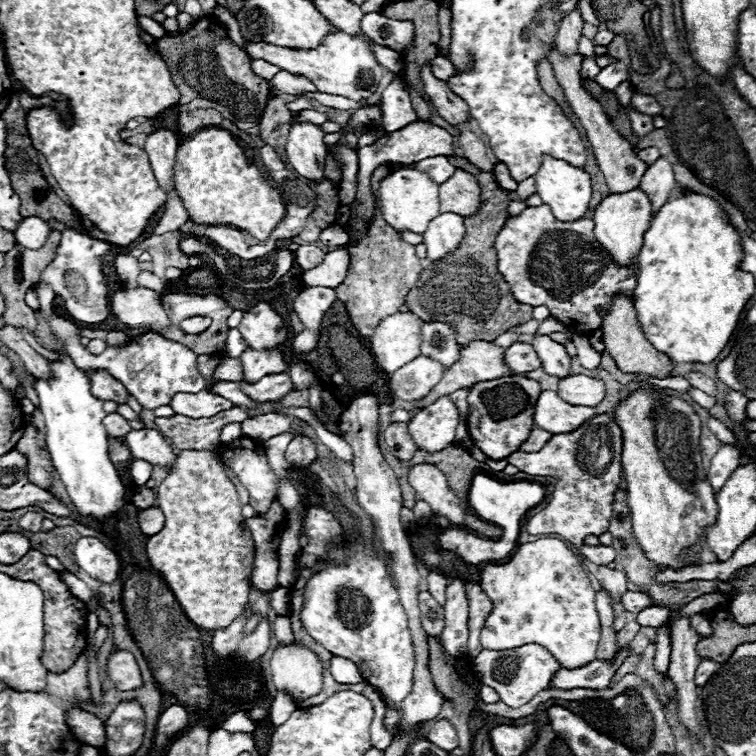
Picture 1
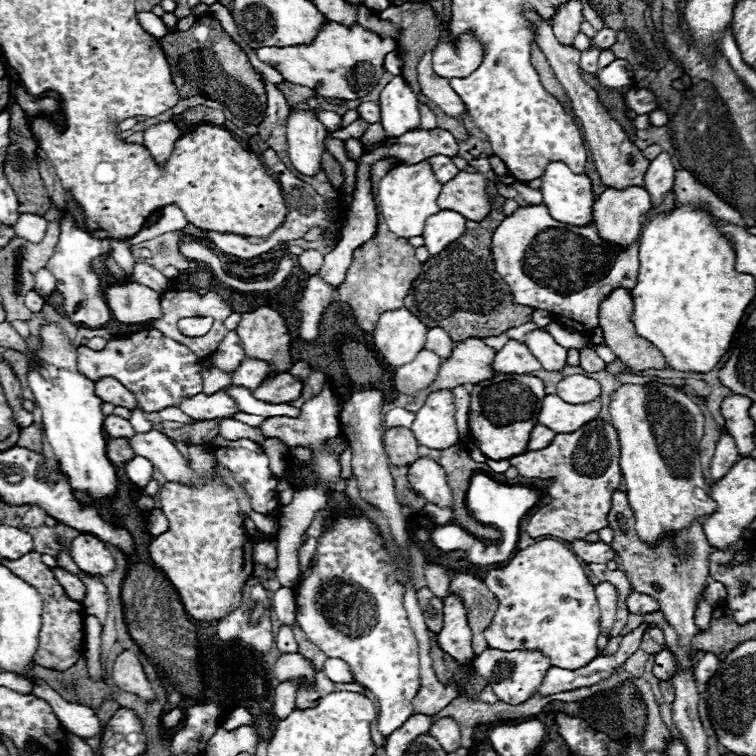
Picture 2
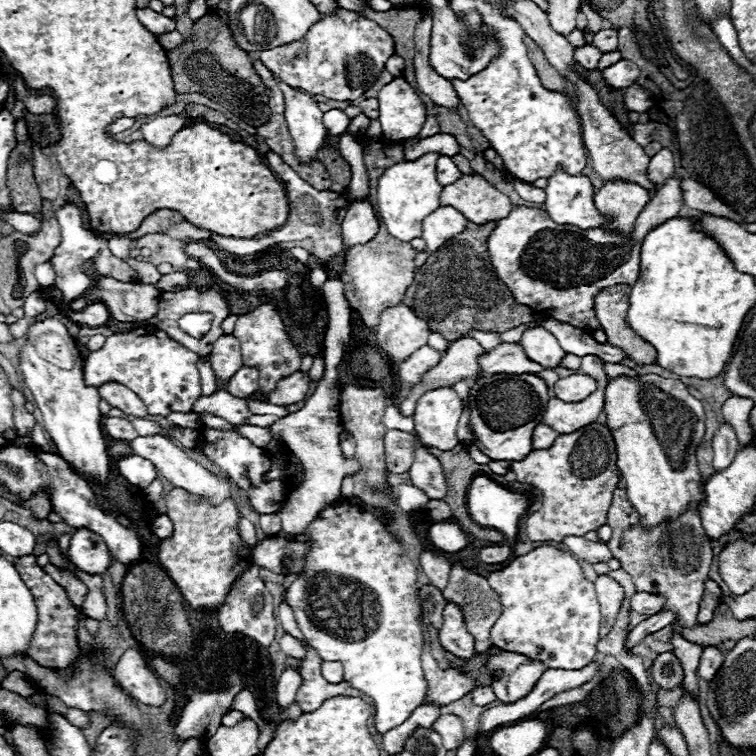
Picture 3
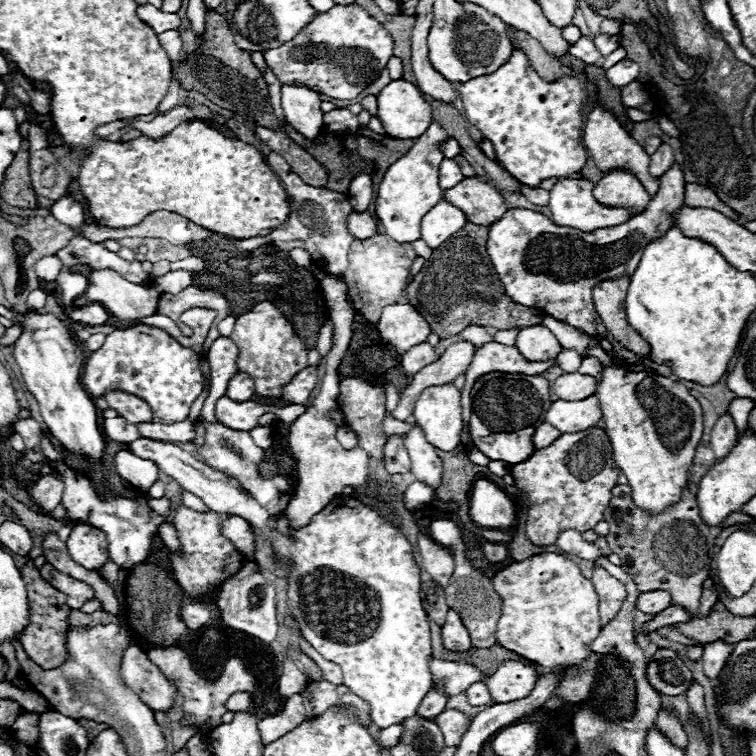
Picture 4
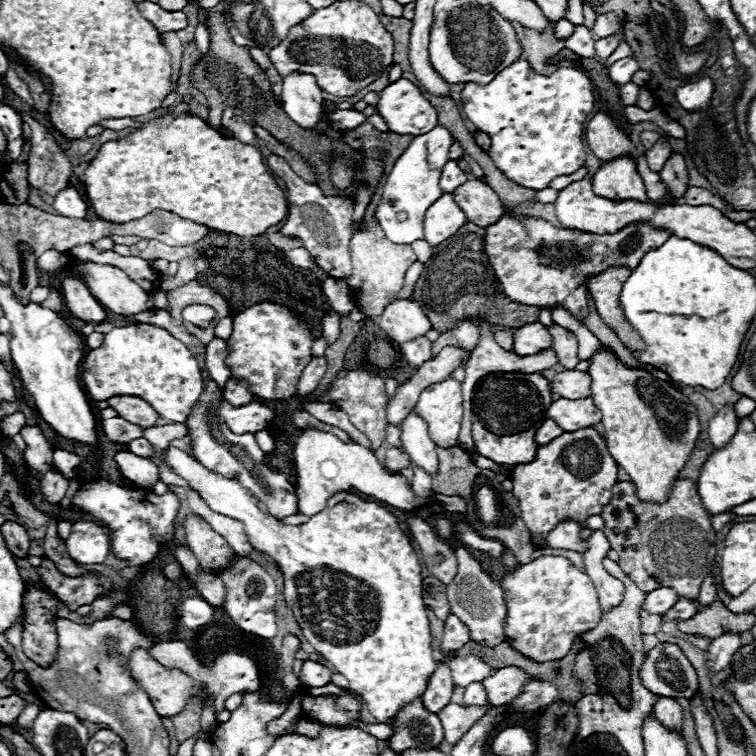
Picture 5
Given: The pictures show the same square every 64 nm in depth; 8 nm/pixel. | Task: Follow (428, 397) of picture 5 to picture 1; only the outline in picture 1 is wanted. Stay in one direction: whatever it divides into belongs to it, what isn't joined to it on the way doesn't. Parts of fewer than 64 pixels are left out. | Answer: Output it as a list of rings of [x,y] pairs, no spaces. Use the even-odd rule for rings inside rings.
[[[448,396],[422,408],[408,424],[408,432],[418,448],[426,452],[440,452],[454,444],[458,426],[458,410]]]

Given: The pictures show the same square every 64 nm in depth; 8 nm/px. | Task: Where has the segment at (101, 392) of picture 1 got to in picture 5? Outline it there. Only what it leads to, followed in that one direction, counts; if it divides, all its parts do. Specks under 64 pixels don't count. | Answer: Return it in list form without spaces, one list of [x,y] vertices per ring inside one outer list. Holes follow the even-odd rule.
[[[112,396],[110,406],[128,422],[134,422],[142,428],[152,428],[156,426],[156,420],[160,418],[156,414],[156,410],[152,410],[152,406],[148,402],[144,402],[142,398],[132,398],[132,396]]]

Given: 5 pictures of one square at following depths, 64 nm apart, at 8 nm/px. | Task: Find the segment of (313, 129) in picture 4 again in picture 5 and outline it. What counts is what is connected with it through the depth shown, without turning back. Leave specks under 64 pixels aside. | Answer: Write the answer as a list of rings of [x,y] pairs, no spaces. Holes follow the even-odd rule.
[[[292,72],[284,78],[280,104],[282,110],[302,128],[314,128],[322,118],[322,88],[312,74]]]

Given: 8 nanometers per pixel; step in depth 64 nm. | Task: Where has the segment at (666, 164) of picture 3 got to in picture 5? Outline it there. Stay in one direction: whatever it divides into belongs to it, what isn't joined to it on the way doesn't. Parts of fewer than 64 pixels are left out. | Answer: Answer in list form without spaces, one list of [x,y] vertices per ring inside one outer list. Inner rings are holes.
[[[660,136],[656,140],[656,144],[650,150],[646,150],[646,162],[648,162],[650,170],[652,172],[660,172],[664,168],[666,160],[670,158],[670,154],[672,154],[672,148],[670,148],[668,136]]]

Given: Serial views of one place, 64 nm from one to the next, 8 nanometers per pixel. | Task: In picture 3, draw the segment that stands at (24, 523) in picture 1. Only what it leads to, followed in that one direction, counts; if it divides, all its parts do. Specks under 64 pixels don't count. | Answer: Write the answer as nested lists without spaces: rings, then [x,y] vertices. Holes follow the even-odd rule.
[[[42,492],[32,494],[32,498],[26,502],[26,508],[30,508],[36,518],[46,518],[52,512],[50,498],[48,498],[48,494],[42,494]]]

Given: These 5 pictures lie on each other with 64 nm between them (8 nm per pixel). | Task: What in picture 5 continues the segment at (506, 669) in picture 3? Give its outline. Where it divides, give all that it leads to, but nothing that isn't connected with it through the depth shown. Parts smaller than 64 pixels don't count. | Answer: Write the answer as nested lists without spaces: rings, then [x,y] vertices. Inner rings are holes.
[[[506,666],[506,668],[496,670],[492,676],[484,678],[482,684],[486,688],[488,702],[492,706],[500,706],[516,698],[520,694],[520,688],[526,684],[526,680],[528,680],[528,674],[524,670]]]

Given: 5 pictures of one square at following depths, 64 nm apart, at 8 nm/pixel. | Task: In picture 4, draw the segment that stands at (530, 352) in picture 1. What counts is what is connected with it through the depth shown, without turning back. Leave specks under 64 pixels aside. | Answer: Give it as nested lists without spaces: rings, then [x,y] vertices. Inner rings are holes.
[[[486,342],[484,346],[480,346],[474,356],[472,362],[466,370],[466,384],[461,393],[461,406],[464,416],[472,414],[472,390],[476,378],[488,374],[488,372],[508,372],[508,374],[542,374],[546,372],[550,366],[554,366],[554,360],[526,360],[516,346],[504,346],[498,342]]]

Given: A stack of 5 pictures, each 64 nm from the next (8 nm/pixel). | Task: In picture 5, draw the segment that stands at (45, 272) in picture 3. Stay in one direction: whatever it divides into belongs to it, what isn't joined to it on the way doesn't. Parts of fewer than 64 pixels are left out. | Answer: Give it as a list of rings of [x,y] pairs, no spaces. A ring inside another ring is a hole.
[[[48,250],[48,252],[44,252],[44,254],[38,258],[38,266],[40,266],[44,272],[56,272],[56,270],[60,270],[64,264],[68,264],[68,258],[62,256],[62,254],[56,252],[56,250]]]

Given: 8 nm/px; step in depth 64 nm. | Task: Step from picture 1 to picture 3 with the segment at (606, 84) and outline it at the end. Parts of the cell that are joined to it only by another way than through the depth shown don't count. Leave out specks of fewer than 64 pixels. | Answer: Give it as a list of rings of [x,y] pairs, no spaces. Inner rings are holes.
[[[620,60],[608,68],[602,70],[602,78],[612,86],[612,88],[628,88],[636,82],[640,70],[634,62],[630,60]]]

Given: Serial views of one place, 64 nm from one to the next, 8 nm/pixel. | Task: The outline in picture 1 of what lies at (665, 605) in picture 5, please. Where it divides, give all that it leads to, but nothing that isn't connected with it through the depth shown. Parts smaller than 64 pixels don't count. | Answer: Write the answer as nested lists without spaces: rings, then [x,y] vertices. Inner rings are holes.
[[[630,590],[622,596],[622,604],[624,604],[624,608],[626,608],[628,612],[634,612],[634,614],[642,612],[644,608],[654,606],[654,602],[652,602],[644,592],[630,592]]]

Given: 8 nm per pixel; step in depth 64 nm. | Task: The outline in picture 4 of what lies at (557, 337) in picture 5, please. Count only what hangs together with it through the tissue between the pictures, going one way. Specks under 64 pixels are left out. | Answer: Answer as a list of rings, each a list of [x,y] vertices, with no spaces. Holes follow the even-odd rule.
[[[560,348],[560,354],[556,358],[556,364],[564,370],[564,372],[576,372],[580,366],[582,358],[576,350],[568,350],[568,348]]]

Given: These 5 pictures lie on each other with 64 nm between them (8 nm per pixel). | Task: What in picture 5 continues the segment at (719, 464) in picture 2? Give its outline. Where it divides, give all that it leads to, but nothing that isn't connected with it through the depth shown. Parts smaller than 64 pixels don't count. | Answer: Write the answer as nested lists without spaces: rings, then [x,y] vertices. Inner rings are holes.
[[[726,404],[724,408],[720,408],[708,422],[708,434],[710,434],[712,446],[716,448],[726,446],[730,438],[736,434],[736,430],[738,430],[738,416],[734,410],[734,404]]]

